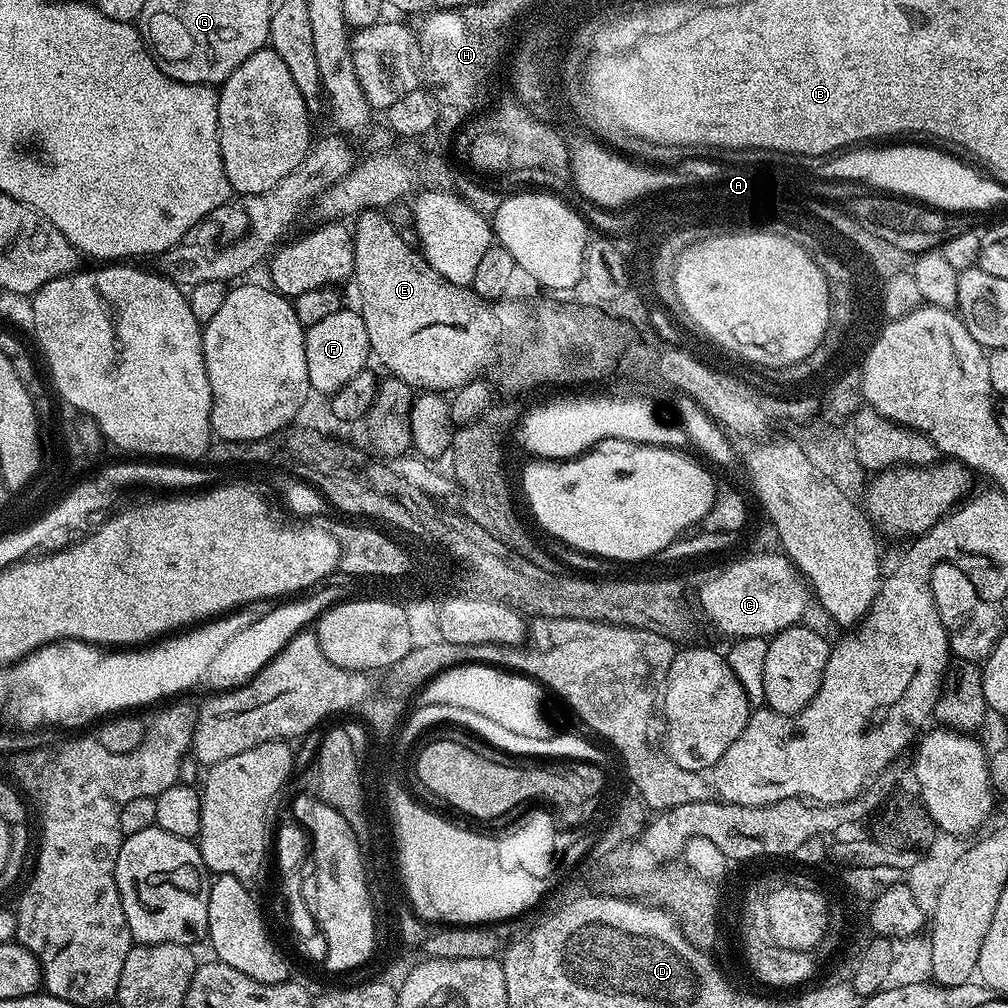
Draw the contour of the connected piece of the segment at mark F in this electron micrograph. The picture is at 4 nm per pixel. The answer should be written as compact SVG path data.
M356 310L331 312L317 324L307 325L304 345L306 346L308 387L313 393L337 392L350 378L354 378L354 374L365 371L367 364L364 363L370 360L366 326L359 311Z

